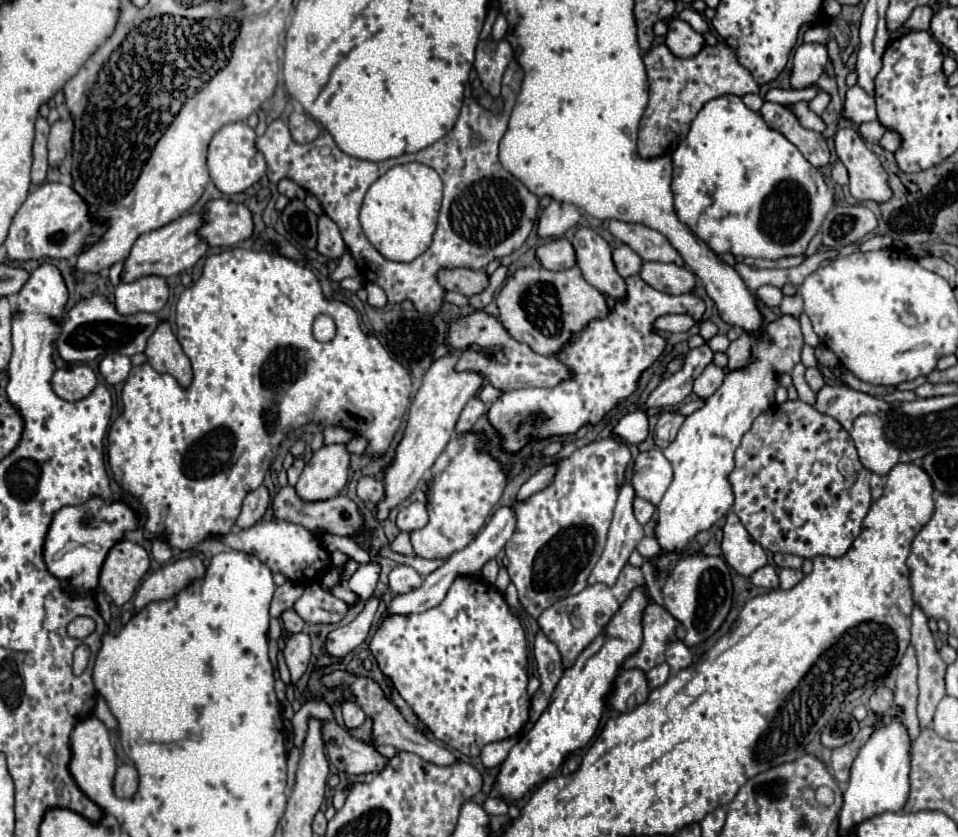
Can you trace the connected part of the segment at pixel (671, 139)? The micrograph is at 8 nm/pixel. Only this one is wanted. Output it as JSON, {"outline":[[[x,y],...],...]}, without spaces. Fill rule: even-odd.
{"outline":[[[718,42],[716,46],[704,46],[692,58],[678,58],[664,44],[660,44],[644,54],[644,66],[648,74],[652,102],[648,100],[646,112],[640,122],[642,138],[638,134],[638,154],[642,158],[672,154],[674,148],[686,138],[690,122],[696,118],[706,102],[726,94],[742,98],[746,94],[760,92],[752,74],[738,62],[736,52],[724,42]]]}

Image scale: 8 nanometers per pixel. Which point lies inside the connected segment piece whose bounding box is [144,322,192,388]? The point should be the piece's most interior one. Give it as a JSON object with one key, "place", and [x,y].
{"place":[165,355]}

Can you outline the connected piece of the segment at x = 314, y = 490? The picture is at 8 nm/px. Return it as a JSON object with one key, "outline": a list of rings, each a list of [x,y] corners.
{"outline":[[[326,444],[304,466],[296,492],[304,500],[328,500],[348,482],[350,452],[346,444]]]}

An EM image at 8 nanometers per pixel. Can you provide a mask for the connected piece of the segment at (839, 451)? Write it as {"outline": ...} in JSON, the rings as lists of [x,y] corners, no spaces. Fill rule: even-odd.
{"outline":[[[796,400],[796,402],[784,402],[784,404],[772,404],[768,410],[764,410],[752,424],[752,428],[744,434],[742,444],[736,450],[736,468],[730,474],[730,484],[734,490],[734,512],[740,518],[740,522],[744,524],[744,528],[748,528],[748,534],[764,548],[770,552],[788,552],[788,554],[796,554],[800,558],[814,558],[814,556],[830,556],[830,558],[840,558],[848,552],[848,548],[852,546],[852,542],[856,540],[856,536],[862,530],[862,520],[872,504],[872,496],[870,496],[870,472],[862,466],[858,454],[856,454],[856,446],[850,438],[850,434],[830,416],[820,414],[814,406]]]}

